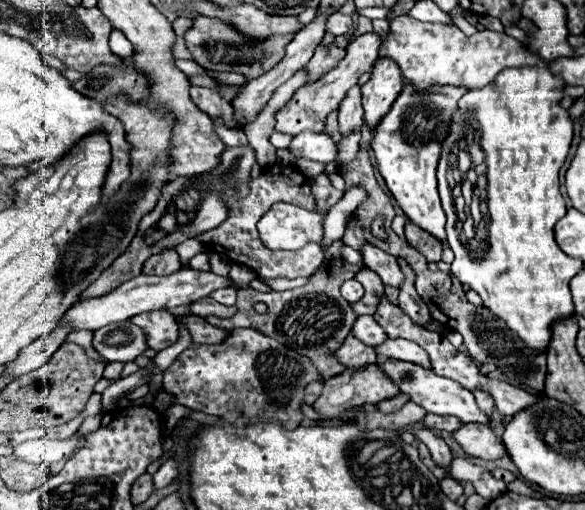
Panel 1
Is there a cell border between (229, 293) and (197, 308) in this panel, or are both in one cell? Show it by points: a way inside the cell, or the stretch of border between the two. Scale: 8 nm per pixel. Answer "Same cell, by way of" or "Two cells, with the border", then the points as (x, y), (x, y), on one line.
Two cells, with the border (210, 297), (213, 298), (213, 300), (219, 302), (219, 304), (222, 304), (223, 306), (236, 307)

